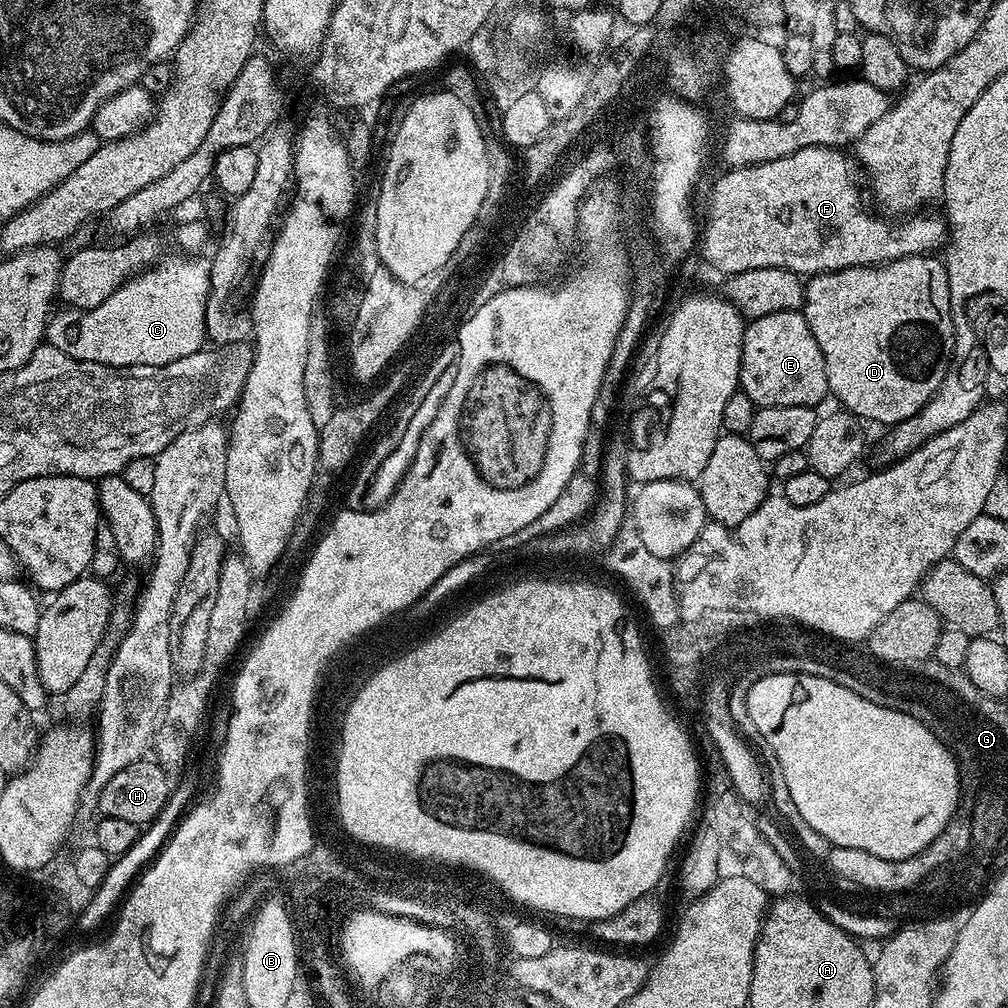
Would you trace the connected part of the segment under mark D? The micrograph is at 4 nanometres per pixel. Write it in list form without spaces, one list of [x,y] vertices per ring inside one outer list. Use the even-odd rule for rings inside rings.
[[[935,255],[903,256],[892,260],[889,264],[877,264],[875,266],[854,266],[842,268],[837,272],[817,272],[807,277],[803,285],[804,299],[802,311],[808,326],[814,334],[814,342],[818,342],[818,350],[822,350],[822,358],[826,362],[826,378],[828,379],[829,393],[841,400],[843,407],[861,421],[873,420],[876,424],[891,426],[910,418],[918,412],[921,406],[933,396],[942,379],[942,367],[940,368],[940,308],[932,297],[932,279],[941,275],[942,264]]]

